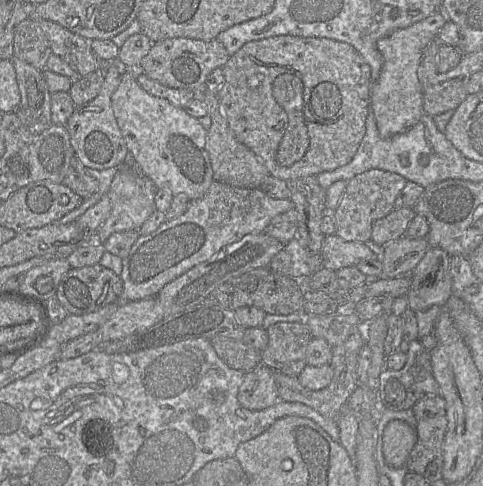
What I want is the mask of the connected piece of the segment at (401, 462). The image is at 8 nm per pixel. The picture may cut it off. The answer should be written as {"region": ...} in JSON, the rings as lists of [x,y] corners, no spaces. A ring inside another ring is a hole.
{"region":[[[402,420],[390,421],[382,436],[382,451],[386,464],[394,469],[406,466],[416,443],[416,429]]]}

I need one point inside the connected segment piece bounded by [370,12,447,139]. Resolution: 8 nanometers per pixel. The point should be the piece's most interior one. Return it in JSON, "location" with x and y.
{"location":[396,99]}

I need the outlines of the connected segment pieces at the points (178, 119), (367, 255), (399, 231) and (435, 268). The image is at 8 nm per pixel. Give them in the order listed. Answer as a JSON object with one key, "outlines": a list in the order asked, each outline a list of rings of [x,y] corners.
{"outlines":[[[[122,69],[120,83],[111,97],[111,106],[130,158],[142,175],[149,178],[156,188],[167,188],[173,195],[183,193],[189,200],[203,196],[214,179],[206,150],[207,131],[197,118],[163,98],[147,93],[137,82],[134,71],[127,69]]],[[[336,234],[324,236],[320,256],[322,267],[332,271],[376,258],[376,254],[365,243],[346,241]]],[[[413,207],[394,208],[388,215],[373,223],[371,240],[382,247],[402,237],[414,215]]],[[[428,247],[421,261],[409,274],[411,284],[406,294],[409,309],[416,312],[427,310],[432,306],[445,306],[452,295],[449,258],[450,256],[441,248]]]]}

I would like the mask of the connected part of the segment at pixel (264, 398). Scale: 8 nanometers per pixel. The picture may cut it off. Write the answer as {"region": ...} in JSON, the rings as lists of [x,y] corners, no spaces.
{"region":[[[260,363],[245,373],[237,394],[238,402],[249,410],[263,410],[279,401],[275,371]]]}

